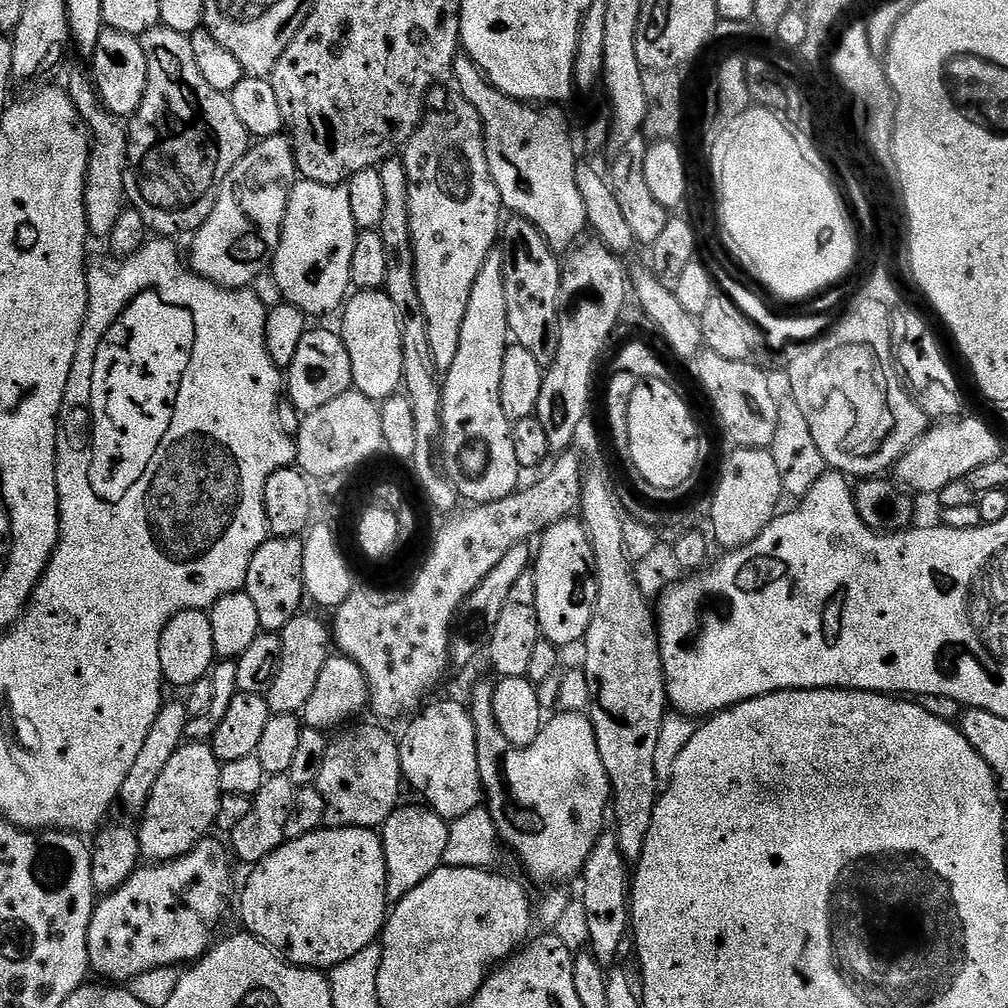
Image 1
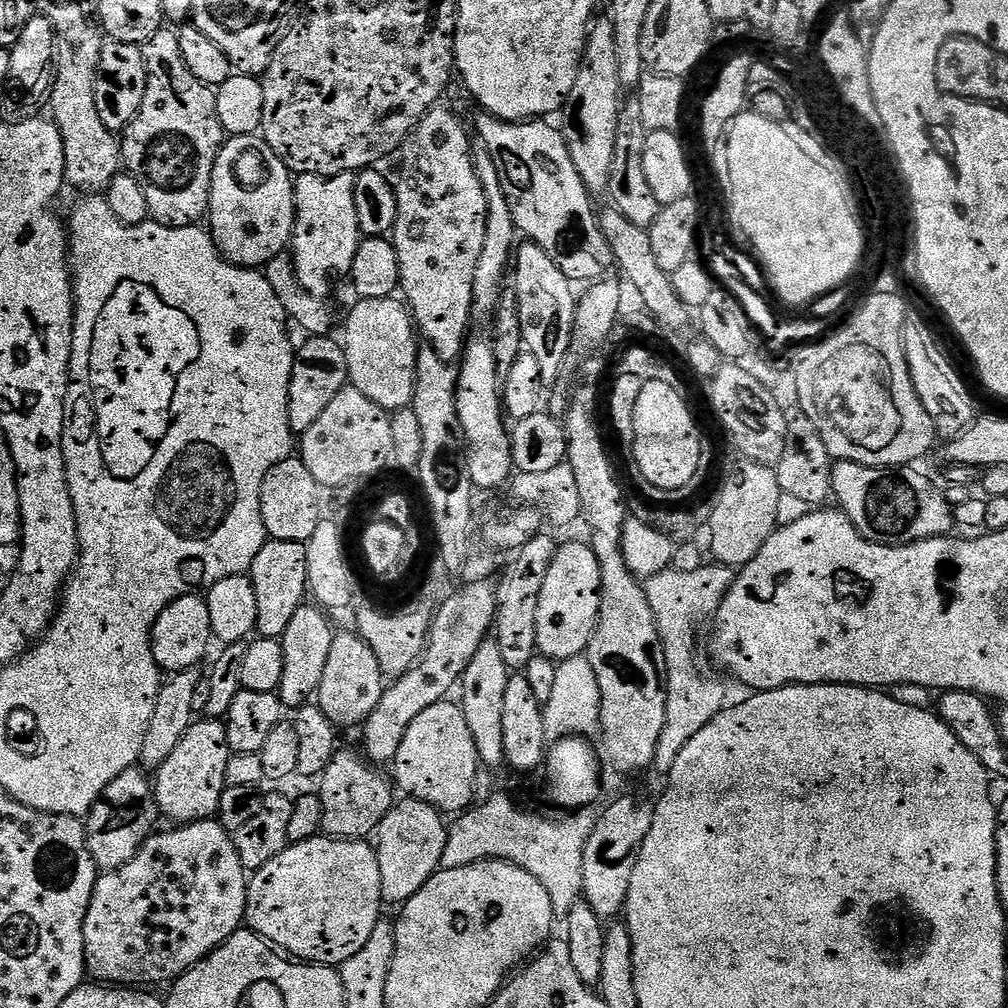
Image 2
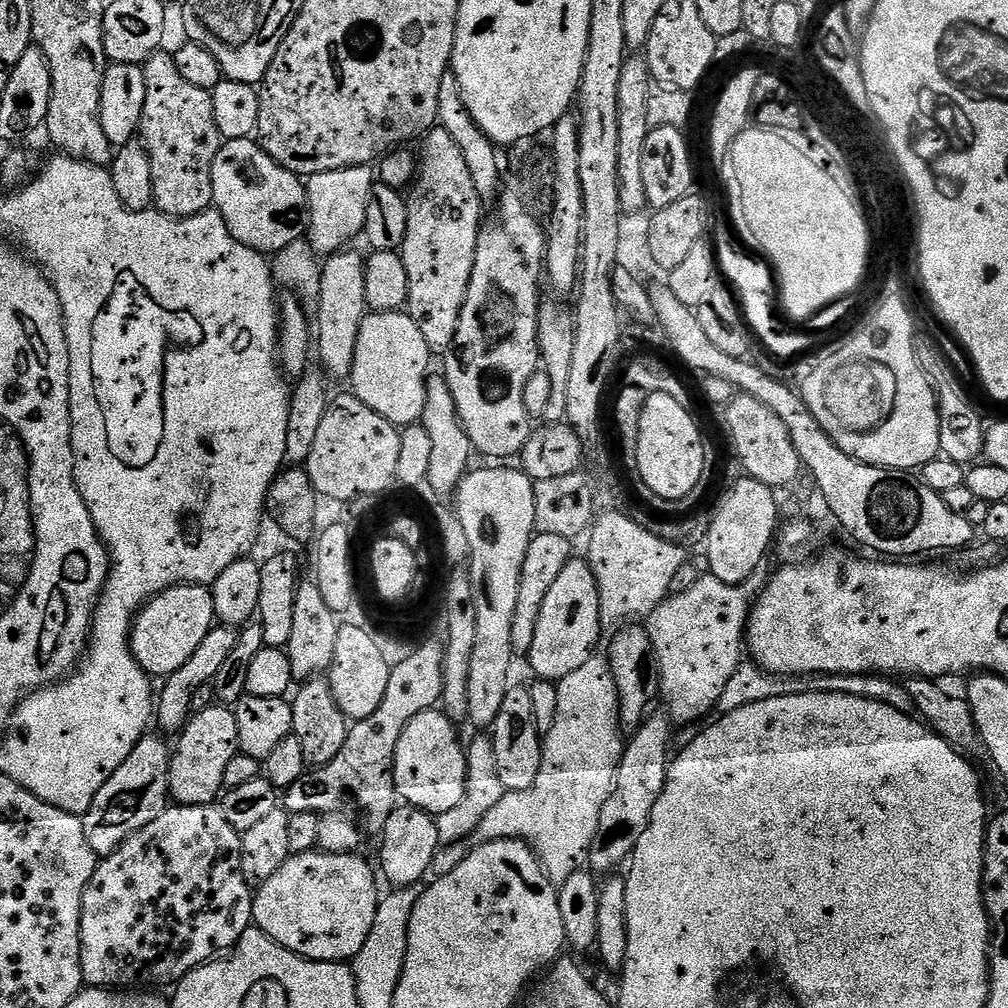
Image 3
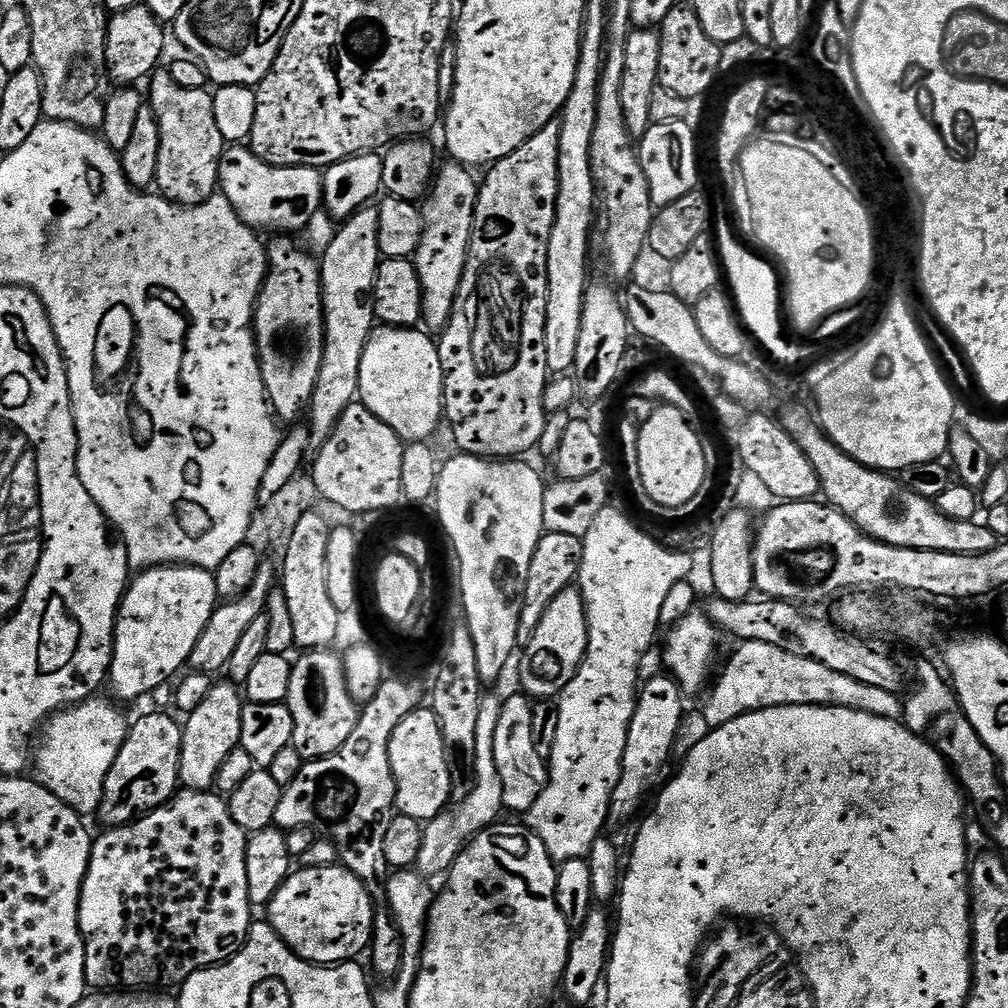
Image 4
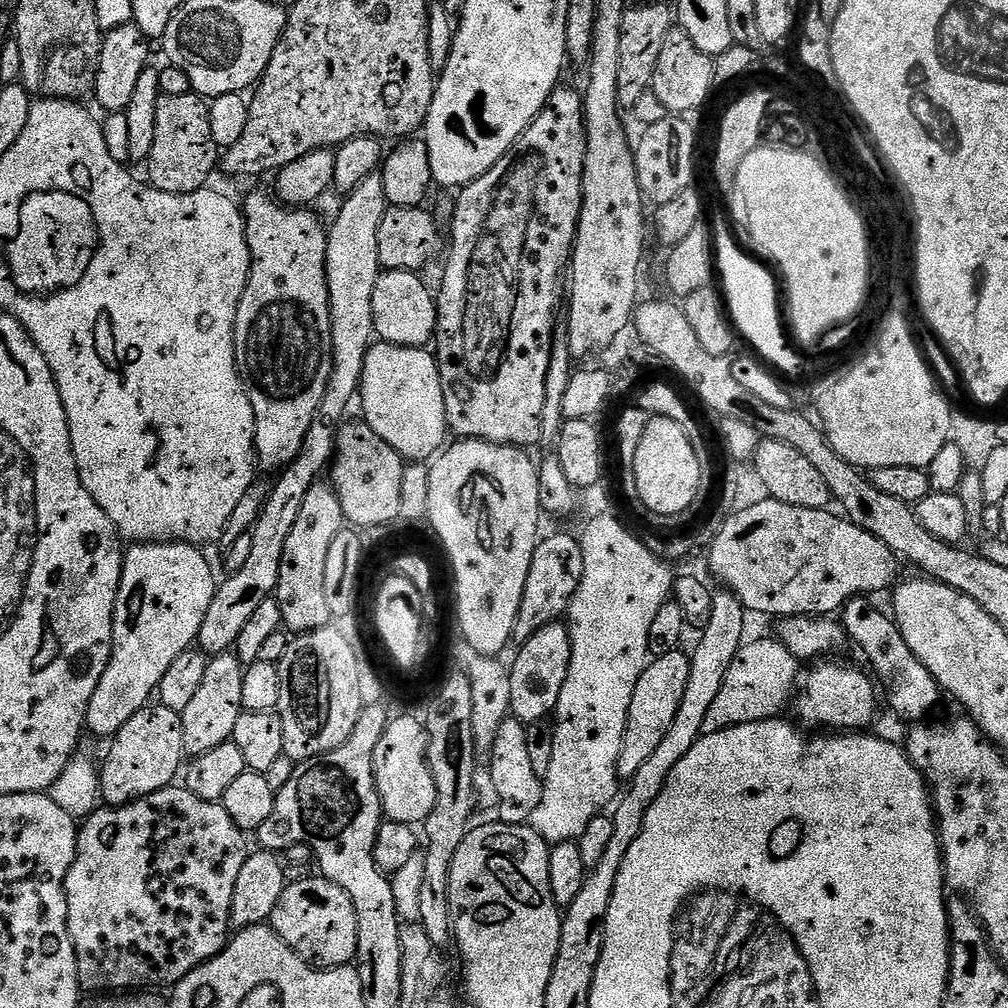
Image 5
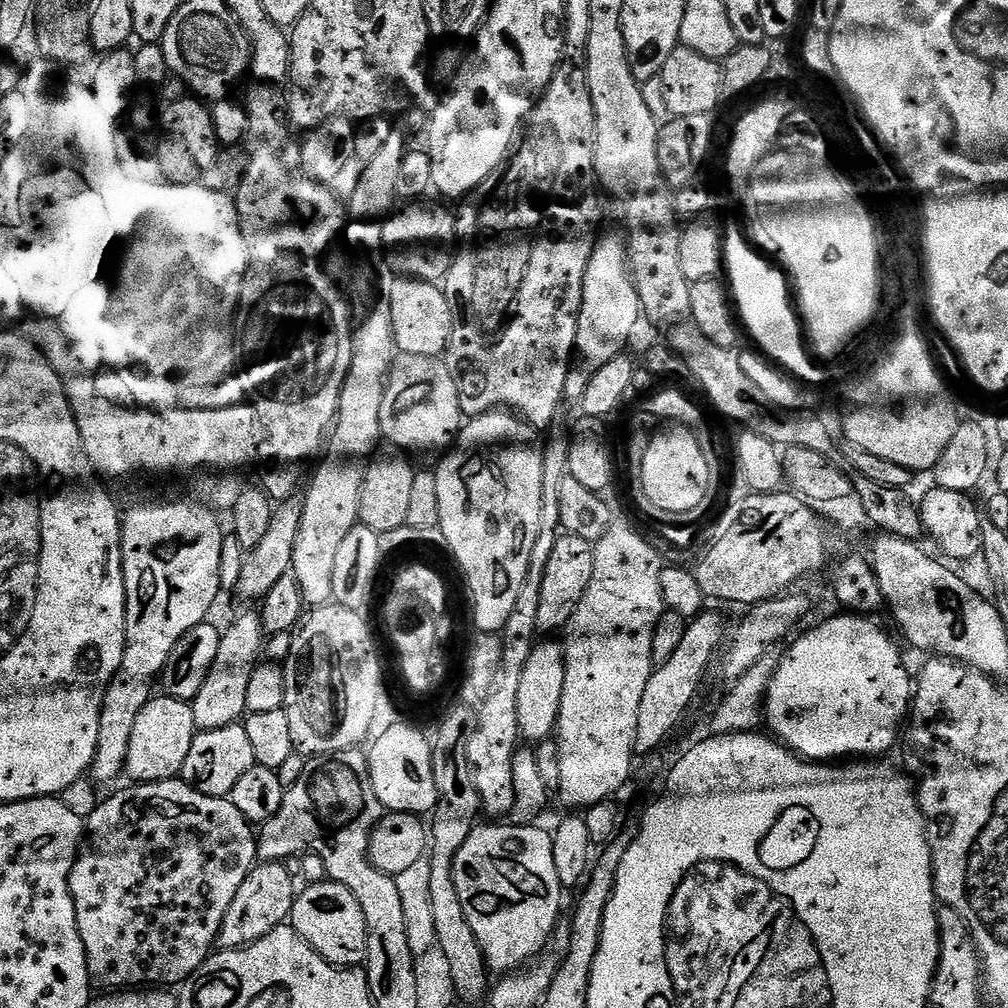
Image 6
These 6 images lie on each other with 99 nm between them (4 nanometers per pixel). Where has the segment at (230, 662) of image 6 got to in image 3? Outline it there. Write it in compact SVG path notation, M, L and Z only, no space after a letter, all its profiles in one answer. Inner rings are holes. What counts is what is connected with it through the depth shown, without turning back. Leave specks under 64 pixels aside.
M213 706L195 713L184 725L179 733L176 748L171 753L168 762L168 790L171 799L176 804L189 804L190 806L202 806L203 804L216 804L225 791L224 775L230 758L234 758L240 752L238 742L238 722L235 711L228 706Z

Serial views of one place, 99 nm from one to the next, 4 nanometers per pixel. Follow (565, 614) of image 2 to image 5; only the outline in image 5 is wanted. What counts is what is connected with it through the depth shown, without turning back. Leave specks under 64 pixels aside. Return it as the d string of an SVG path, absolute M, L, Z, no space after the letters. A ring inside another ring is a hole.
M564 622L548 624L539 628L519 649L516 661L510 664L512 704L511 715L524 721L525 725L535 725L537 720L551 717L558 706L562 686L570 670L572 657L572 633Z

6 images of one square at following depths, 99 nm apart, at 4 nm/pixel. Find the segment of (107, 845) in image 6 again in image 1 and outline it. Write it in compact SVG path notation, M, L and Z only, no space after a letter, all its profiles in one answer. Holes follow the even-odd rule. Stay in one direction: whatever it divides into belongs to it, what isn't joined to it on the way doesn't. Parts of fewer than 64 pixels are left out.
M206 838L202 842L198 842L196 848L190 849L182 856L174 857L173 860L145 863L143 866L137 868L134 874L130 874L130 878L126 878L126 882L122 882L122 886L118 886L118 890L107 893L107 895L97 903L96 909L92 911L92 921L90 922L90 930L88 931L88 967L95 975L97 972L98 975L105 976L105 978L100 978L108 982L131 982L137 980L138 977L142 974L146 974L150 970L191 965L193 962L199 960L200 957L212 947L214 943L214 937L212 937L212 935L215 934L216 927L220 924L220 919L228 912L228 899L230 899L231 896L233 899L234 896L234 888L232 892L233 857L230 855L225 841L223 844L220 840L212 839L213 838Z

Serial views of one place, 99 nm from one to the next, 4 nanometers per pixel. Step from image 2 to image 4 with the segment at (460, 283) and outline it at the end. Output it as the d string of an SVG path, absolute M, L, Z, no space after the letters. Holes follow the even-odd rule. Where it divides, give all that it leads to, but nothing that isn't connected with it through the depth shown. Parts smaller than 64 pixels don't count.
M448 162L444 169L441 167L435 173L422 204L424 233L414 263L418 282L422 286L422 324L428 330L442 330L450 322L458 286L468 261L478 191L477 177L472 177L468 172L471 171L465 165Z

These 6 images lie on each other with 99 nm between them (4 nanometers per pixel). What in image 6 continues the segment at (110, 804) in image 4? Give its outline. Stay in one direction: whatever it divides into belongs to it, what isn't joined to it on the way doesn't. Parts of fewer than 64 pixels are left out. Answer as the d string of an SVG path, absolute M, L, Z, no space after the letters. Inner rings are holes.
M167 694L153 695L142 714L134 721L134 731L130 734L130 750L126 750L127 779L132 782L149 784L159 780L175 780L184 771L186 754L194 742L198 729L194 722L191 703Z

